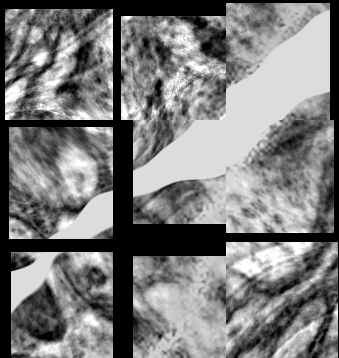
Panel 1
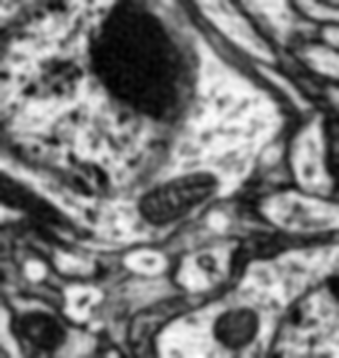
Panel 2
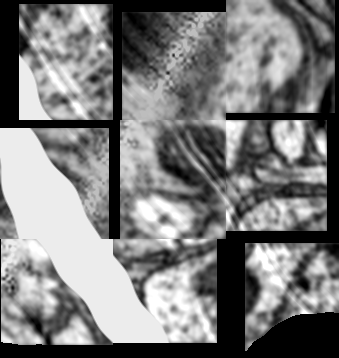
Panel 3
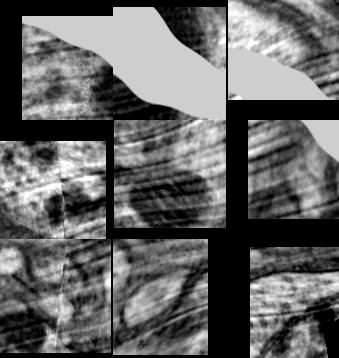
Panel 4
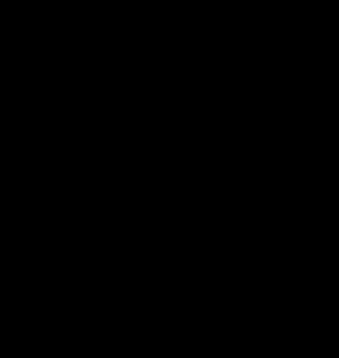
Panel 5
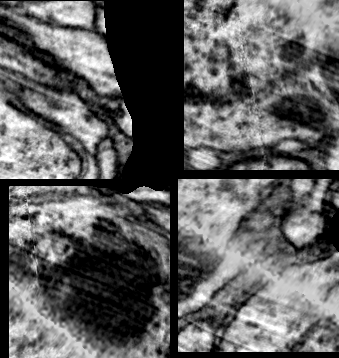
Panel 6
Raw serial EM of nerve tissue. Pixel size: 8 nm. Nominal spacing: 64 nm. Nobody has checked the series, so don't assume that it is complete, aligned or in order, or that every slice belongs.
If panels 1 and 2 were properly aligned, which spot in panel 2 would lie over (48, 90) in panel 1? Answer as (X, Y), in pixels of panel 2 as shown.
(73, 259)

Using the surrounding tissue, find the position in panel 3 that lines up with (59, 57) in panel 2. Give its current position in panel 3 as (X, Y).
(83, 26)

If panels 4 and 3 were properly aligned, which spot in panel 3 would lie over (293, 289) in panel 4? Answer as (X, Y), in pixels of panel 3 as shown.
(276, 214)

